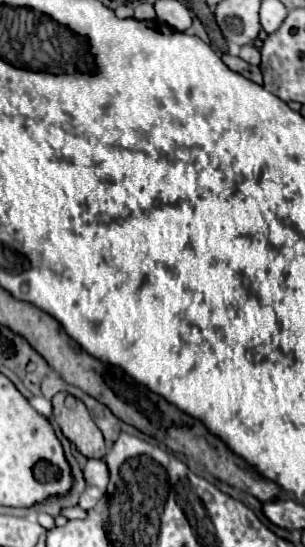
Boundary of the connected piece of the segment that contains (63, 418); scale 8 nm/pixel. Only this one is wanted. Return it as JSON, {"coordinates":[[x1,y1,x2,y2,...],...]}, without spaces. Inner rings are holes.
{"coordinates":[[60,392,52,398,54,418,60,424,64,436,76,444,76,448,88,458,104,458,106,446,100,428,92,422,84,404,72,394]]}

